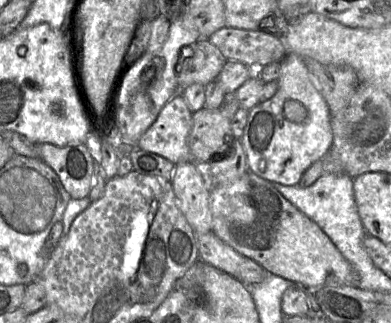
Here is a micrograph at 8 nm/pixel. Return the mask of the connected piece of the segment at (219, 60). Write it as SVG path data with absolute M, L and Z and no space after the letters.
M209 39L183 48L176 64L179 90L194 83L206 86L216 79L226 62L227 59Z

